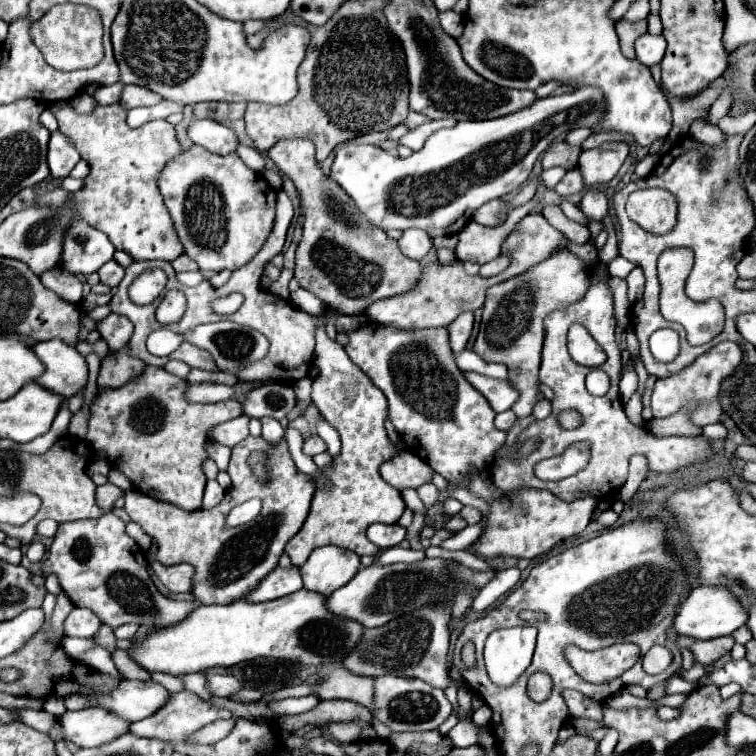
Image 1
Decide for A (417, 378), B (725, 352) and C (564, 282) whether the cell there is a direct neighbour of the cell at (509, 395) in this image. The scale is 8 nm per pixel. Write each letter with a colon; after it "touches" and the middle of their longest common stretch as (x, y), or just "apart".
A: touches (480, 392)
B: apart
C: touches (516, 389)

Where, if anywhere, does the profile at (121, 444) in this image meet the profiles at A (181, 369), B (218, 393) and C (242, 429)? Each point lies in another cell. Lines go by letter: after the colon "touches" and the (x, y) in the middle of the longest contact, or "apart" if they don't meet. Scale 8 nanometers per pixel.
A: touches (173, 374)
B: touches (202, 402)
C: touches (221, 423)

